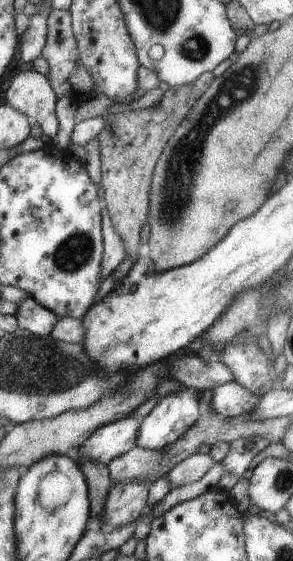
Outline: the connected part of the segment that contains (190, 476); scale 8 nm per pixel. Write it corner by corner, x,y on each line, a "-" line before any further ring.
195,452
178,461
166,473
169,485
173,489
179,485
187,485
197,481
215,462
209,454

